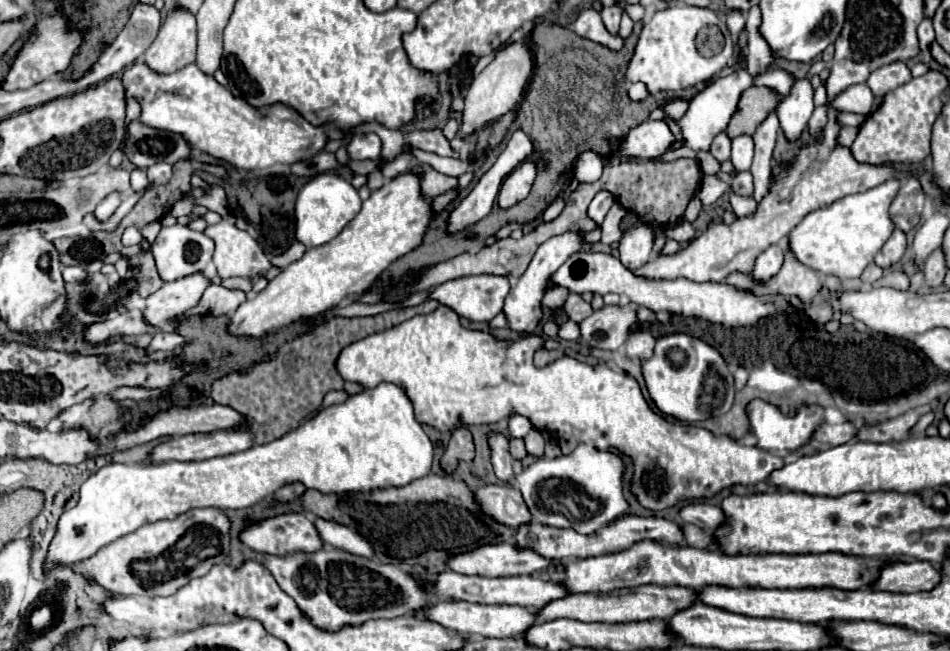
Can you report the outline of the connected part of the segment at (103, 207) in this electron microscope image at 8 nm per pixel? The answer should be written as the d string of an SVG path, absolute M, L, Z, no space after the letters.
M112 192L112 194L108 194L100 204L98 204L98 208L94 210L94 214L96 214L96 218L98 220L106 220L106 218L110 218L110 214L118 208L118 204L120 204L120 192Z

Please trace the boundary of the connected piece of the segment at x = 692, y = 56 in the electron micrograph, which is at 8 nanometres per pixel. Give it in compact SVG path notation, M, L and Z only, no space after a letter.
M674 4L666 10L658 10L654 12L654 16L644 24L634 56L626 68L626 82L642 82L646 84L650 94L656 92L676 92L682 88L690 88L698 82L706 82L710 80L714 74L718 74L718 70L722 70L730 56L732 56L732 48L730 52L720 52L716 58L704 58L696 52L694 46L694 38L696 32L702 26L708 24L716 24L720 28L724 28L724 18L718 18L718 14L710 8L698 8L698 6L686 6L686 4Z

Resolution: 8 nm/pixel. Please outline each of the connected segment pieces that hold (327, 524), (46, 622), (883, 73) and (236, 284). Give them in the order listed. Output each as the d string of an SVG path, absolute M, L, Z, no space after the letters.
M316 518L314 526L324 544L330 544L344 552L350 552L354 556L374 558L374 546L356 528L338 524L334 520L322 520L322 518Z
M44 604L44 606L40 606L40 608L36 608L36 610L32 612L32 616L28 618L28 628L30 628L30 630L42 630L42 628L50 626L52 618L54 618L52 606L50 606L50 604Z
M894 62L894 64L886 64L882 68L876 68L870 78L868 78L868 86L874 94L884 96L886 92L906 84L910 80L910 70L904 62Z
M228 278L228 280L222 282L222 286L226 286L226 288L238 288L238 290L250 292L250 290L252 290L252 278Z

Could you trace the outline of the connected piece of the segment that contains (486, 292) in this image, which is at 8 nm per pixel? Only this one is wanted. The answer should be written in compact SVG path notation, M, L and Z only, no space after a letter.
M478 274L478 276L462 276L458 280L448 280L446 284L432 288L430 298L452 308L458 316L464 316L474 322L490 322L502 310L508 290L510 290L508 278L492 276L492 274Z

